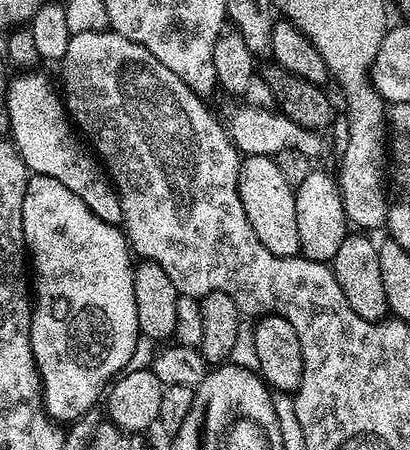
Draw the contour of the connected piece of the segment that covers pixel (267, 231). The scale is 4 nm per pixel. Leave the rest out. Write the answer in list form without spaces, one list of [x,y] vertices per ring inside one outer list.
[[[249,155],[241,158],[238,167],[238,194],[240,203],[244,203],[244,215],[256,231],[256,239],[272,251],[272,255],[296,257],[300,253],[300,234],[296,232],[296,199],[295,186],[284,179],[283,172],[277,166],[273,156]]]

